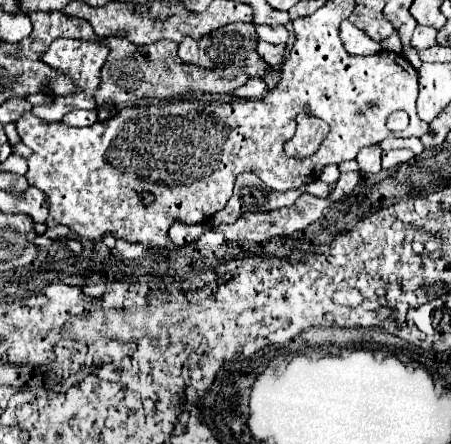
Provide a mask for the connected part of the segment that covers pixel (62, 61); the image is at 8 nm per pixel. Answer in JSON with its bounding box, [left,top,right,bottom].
[31,39,108,123]

